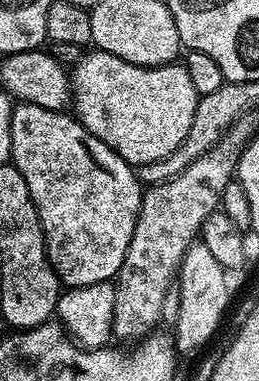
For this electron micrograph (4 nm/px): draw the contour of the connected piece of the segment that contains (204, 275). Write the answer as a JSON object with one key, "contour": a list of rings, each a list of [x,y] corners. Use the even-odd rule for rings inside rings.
{"contour":[[[201,242],[186,249],[178,275],[178,322],[174,327],[175,353],[183,360],[197,357],[216,332],[223,316],[227,315],[230,300],[227,271],[214,259],[212,252]]]}

